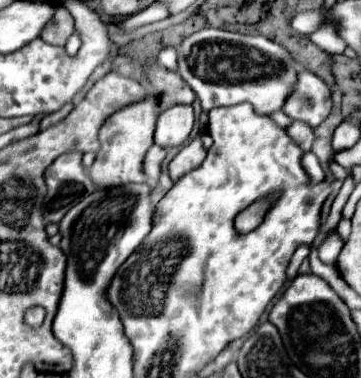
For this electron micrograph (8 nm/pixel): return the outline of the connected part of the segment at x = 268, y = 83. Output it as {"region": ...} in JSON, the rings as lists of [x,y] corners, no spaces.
{"region":[[[202,28],[176,46],[178,74],[200,98],[202,110],[250,102],[254,110],[268,116],[282,108],[296,80],[298,64],[290,54],[266,36],[250,36],[220,28]]]}

